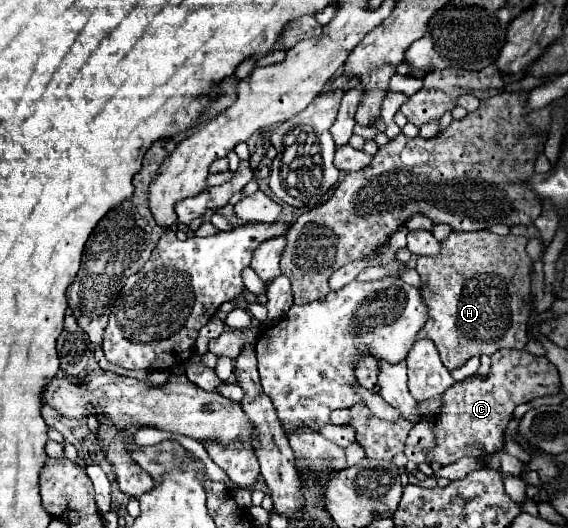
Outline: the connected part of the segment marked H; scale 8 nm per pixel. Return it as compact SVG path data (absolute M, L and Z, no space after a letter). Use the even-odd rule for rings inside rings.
M453 231L443 243L437 257L419 257L417 273L421 275L421 295L429 317L417 339L431 339L439 351L441 363L453 371L463 367L471 357L493 355L497 349L525 349L527 323L531 317L531 257L525 251L527 239L517 235L495 235L491 231L461 233Z

